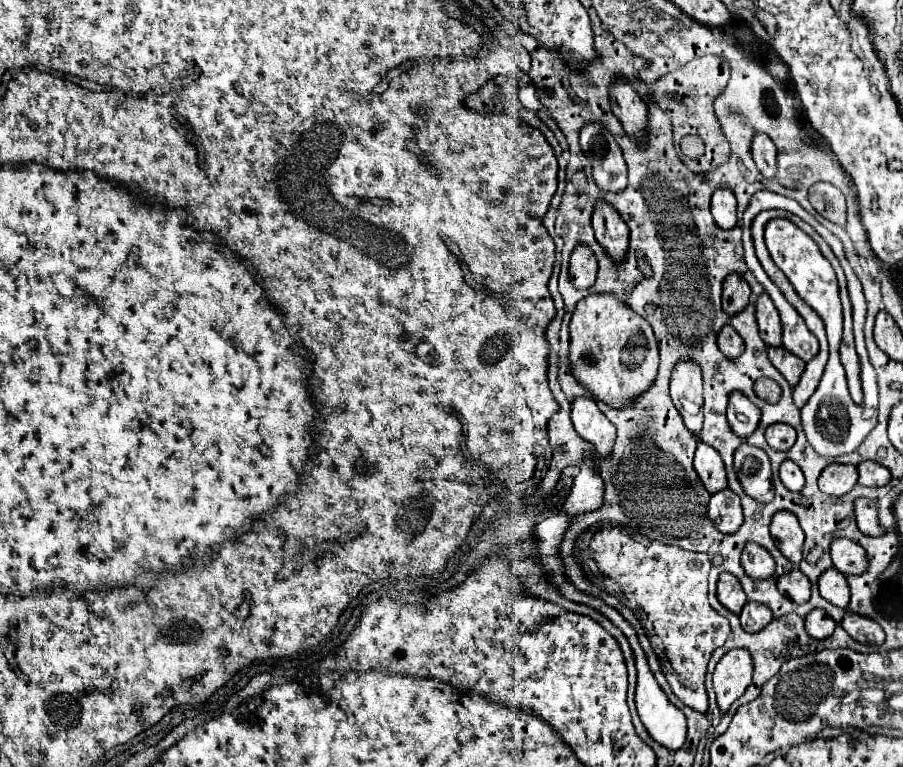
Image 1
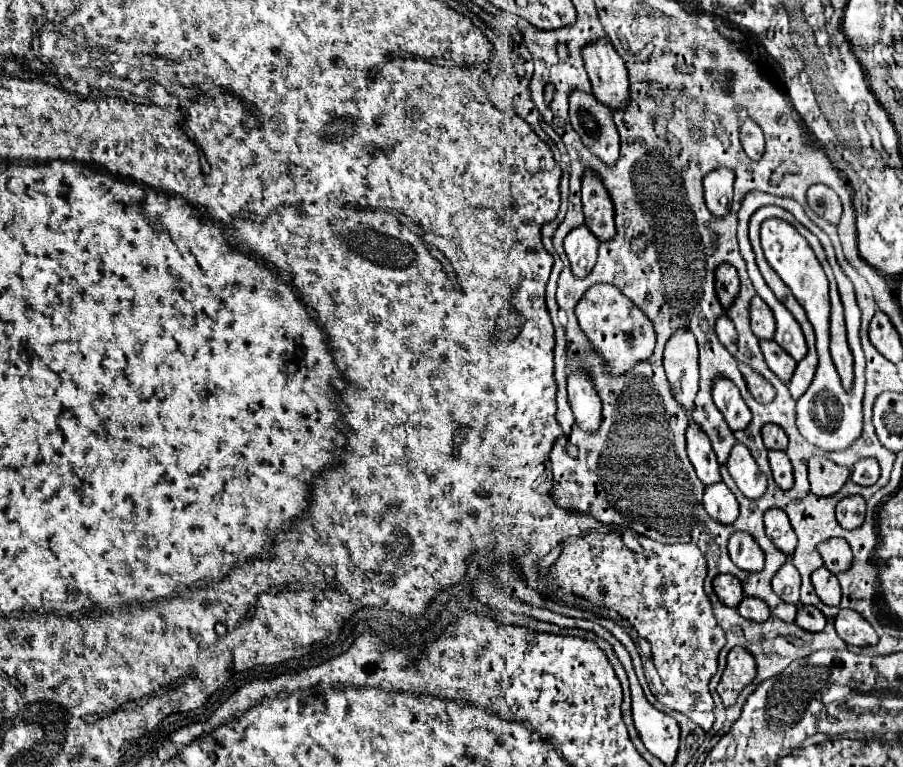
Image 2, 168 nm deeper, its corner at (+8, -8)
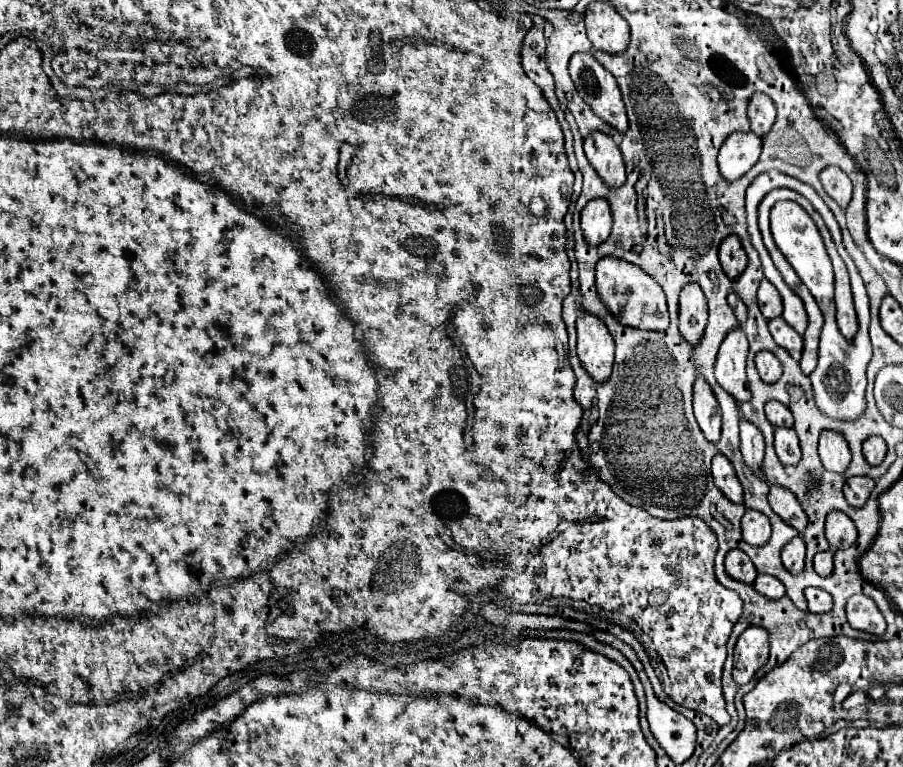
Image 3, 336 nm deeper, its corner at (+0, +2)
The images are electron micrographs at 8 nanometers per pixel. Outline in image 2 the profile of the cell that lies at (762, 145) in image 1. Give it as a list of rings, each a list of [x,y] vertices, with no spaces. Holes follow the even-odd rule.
[[[744,119],[740,125],[740,141],[746,151],[746,155],[754,161],[758,161],[764,153],[764,133],[760,125],[754,119]]]

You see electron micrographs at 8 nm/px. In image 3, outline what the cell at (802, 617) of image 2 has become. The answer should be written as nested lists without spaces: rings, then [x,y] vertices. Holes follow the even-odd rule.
[[[808,587],[804,591],[806,595],[806,601],[808,601],[808,611],[810,613],[826,613],[832,609],[832,595],[826,593],[824,589],[818,589],[818,587]]]

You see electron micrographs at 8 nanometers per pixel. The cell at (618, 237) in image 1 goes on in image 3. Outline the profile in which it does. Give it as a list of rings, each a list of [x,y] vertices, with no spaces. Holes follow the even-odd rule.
[[[600,131],[590,133],[584,139],[584,153],[590,161],[590,165],[596,169],[598,177],[608,187],[622,187],[626,181],[626,169],[624,159],[610,135],[604,135]]]

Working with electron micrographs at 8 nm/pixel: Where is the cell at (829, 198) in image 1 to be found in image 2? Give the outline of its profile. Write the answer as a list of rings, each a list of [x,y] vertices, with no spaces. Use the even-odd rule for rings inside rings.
[[[812,185],[808,189],[808,205],[822,219],[830,221],[832,225],[838,225],[840,215],[842,215],[842,203],[840,203],[840,197],[830,187],[826,187],[826,185]]]

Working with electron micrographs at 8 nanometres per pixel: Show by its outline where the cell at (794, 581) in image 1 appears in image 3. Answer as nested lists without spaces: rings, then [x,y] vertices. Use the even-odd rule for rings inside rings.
[[[800,535],[794,537],[790,543],[786,543],[782,549],[782,563],[786,571],[790,571],[792,575],[800,575],[804,571],[804,553],[806,553],[806,547]]]

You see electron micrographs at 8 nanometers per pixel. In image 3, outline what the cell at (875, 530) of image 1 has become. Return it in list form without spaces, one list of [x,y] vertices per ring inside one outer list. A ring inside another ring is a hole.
[[[848,477],[844,483],[844,497],[848,501],[850,507],[864,507],[864,503],[868,501],[870,493],[874,489],[874,479],[870,477]]]

